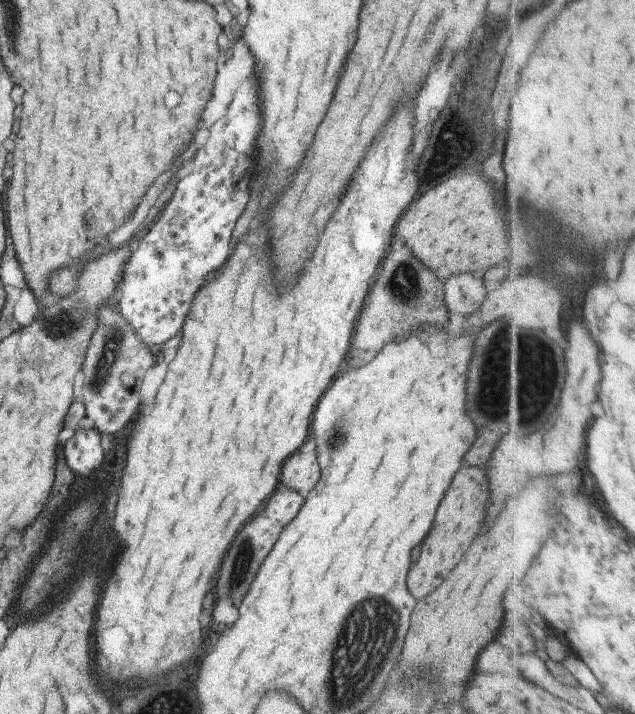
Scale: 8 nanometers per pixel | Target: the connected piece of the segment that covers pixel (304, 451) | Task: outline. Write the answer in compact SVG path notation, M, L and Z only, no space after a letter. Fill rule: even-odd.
M307 438L307 442L285 460L281 468L281 482L283 486L299 492L303 498L305 494L317 484L319 480L319 468L315 458L315 444L313 438Z

